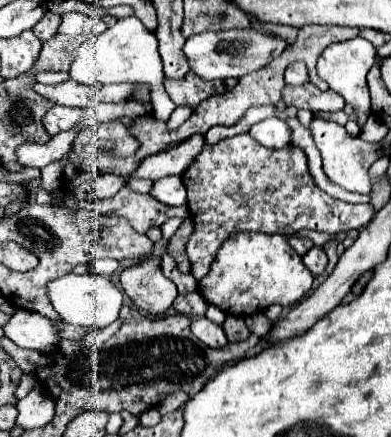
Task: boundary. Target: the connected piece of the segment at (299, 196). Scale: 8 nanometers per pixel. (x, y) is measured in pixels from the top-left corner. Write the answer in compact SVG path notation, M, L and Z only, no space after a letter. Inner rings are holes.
M249 134L225 138L215 146L205 144L193 166L183 174L189 210L195 232L187 242L191 274L201 280L219 246L237 232L269 232L293 236L309 228L327 234L341 234L369 224L375 210L371 204L347 204L331 198L313 182L307 170L307 156L297 146L269 150Z

